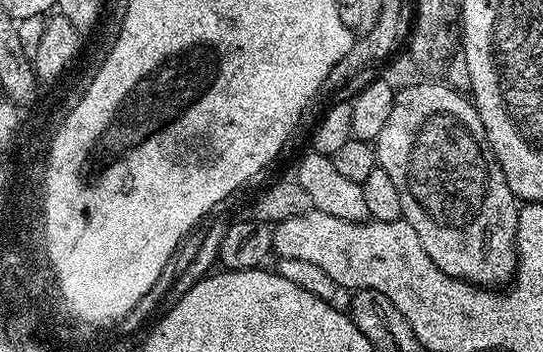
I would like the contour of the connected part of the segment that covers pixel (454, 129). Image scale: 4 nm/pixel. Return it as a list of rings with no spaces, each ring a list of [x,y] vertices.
[[[446,82],[399,87],[394,94],[392,111],[388,113],[388,122],[378,135],[376,151],[378,167],[392,178],[396,194],[400,194],[402,219],[416,230],[420,246],[424,246],[428,258],[432,258],[444,274],[491,290],[501,289],[513,281],[518,270],[520,204],[504,178],[504,170],[500,170],[500,162],[488,142],[480,114],[461,91]]]

